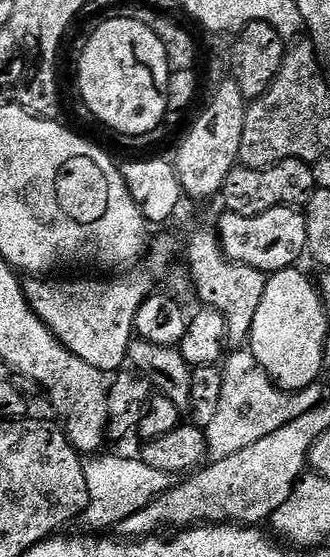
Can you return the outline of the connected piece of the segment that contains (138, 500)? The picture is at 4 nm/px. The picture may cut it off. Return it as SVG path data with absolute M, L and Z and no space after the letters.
M96 454L84 460L88 505L82 517L92 528L115 529L130 514L138 514L151 500L158 499L174 487L174 478L168 472L153 470L138 458L128 456L104 456Z

